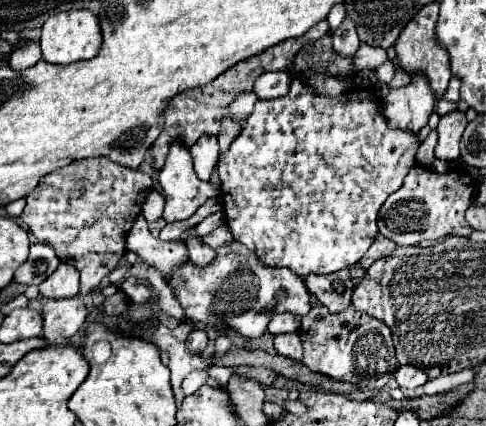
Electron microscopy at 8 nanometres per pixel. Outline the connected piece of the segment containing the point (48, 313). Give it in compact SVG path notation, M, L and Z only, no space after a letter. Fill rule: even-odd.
M79 297L47 301L43 307L43 337L49 345L67 345L85 319L87 307Z

